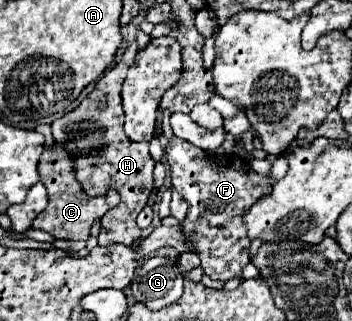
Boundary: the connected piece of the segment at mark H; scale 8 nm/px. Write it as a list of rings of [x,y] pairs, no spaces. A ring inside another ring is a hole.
[[[131,24],[131,28],[133,28],[133,40],[127,44],[121,60],[97,80],[95,88],[81,100],[81,104],[75,110],[63,114],[51,124],[55,142],[63,142],[67,150],[77,158],[75,176],[83,184],[83,190],[89,196],[105,194],[109,188],[115,188],[121,194],[123,202],[111,208],[101,218],[101,232],[97,238],[99,238],[99,244],[103,246],[109,246],[113,242],[133,244],[141,238],[141,228],[135,224],[135,218],[147,204],[149,192],[153,188],[155,160],[149,154],[149,144],[127,140],[123,132],[125,114],[121,106],[121,84],[127,76],[127,68],[133,64],[135,54],[139,50],[139,46],[135,44],[135,26]]]

